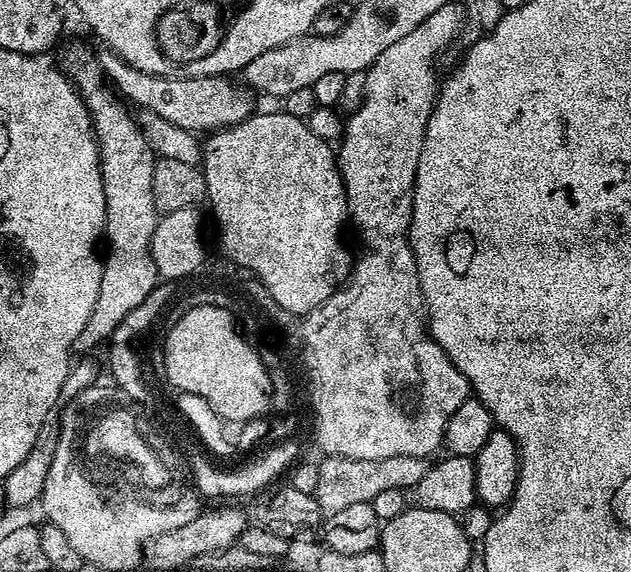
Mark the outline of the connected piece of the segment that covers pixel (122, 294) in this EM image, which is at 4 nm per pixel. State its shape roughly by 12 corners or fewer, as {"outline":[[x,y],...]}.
{"outline":[[84,42],[58,65],[92,118],[106,196],[102,285],[75,353],[158,285],[157,157]]}

